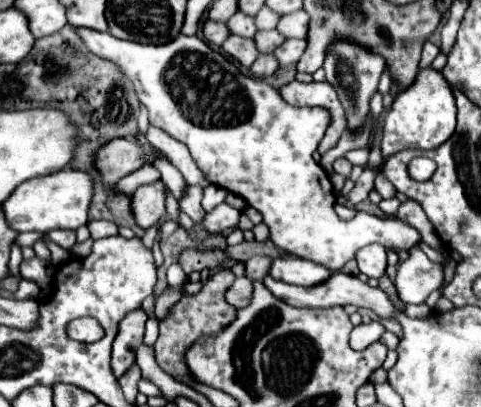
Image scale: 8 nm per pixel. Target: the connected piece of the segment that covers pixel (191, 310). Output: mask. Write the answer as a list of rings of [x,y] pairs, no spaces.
[[[222,269],[216,275],[212,275],[200,293],[196,295],[184,295],[170,311],[164,319],[160,319],[160,337],[154,345],[154,355],[158,365],[169,375],[188,375],[190,379],[192,373],[186,371],[186,363],[182,359],[184,351],[190,347],[190,343],[194,343],[198,337],[202,335],[214,335],[218,331],[222,331],[222,327],[226,327],[226,323],[234,321],[236,309],[230,307],[224,299],[222,293],[226,293],[226,287],[230,287],[230,283],[234,281],[234,275],[230,273],[230,269]]]

